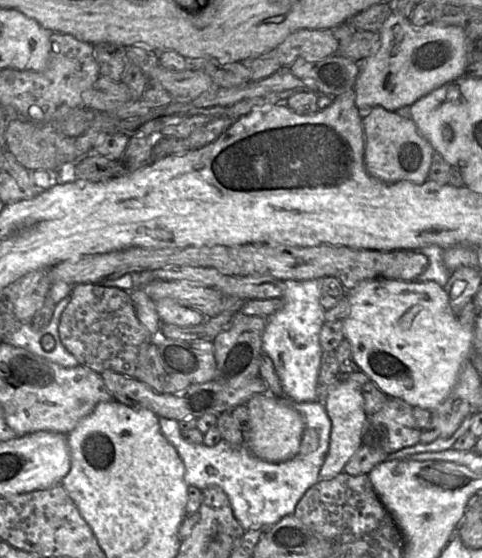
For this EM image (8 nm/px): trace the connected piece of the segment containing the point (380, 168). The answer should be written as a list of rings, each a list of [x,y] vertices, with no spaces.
[[[376,106],[363,114],[364,160],[368,173],[379,181],[401,181],[422,184],[429,178],[429,170],[435,153],[432,145],[419,132],[413,120],[407,116],[408,108],[388,111]]]

